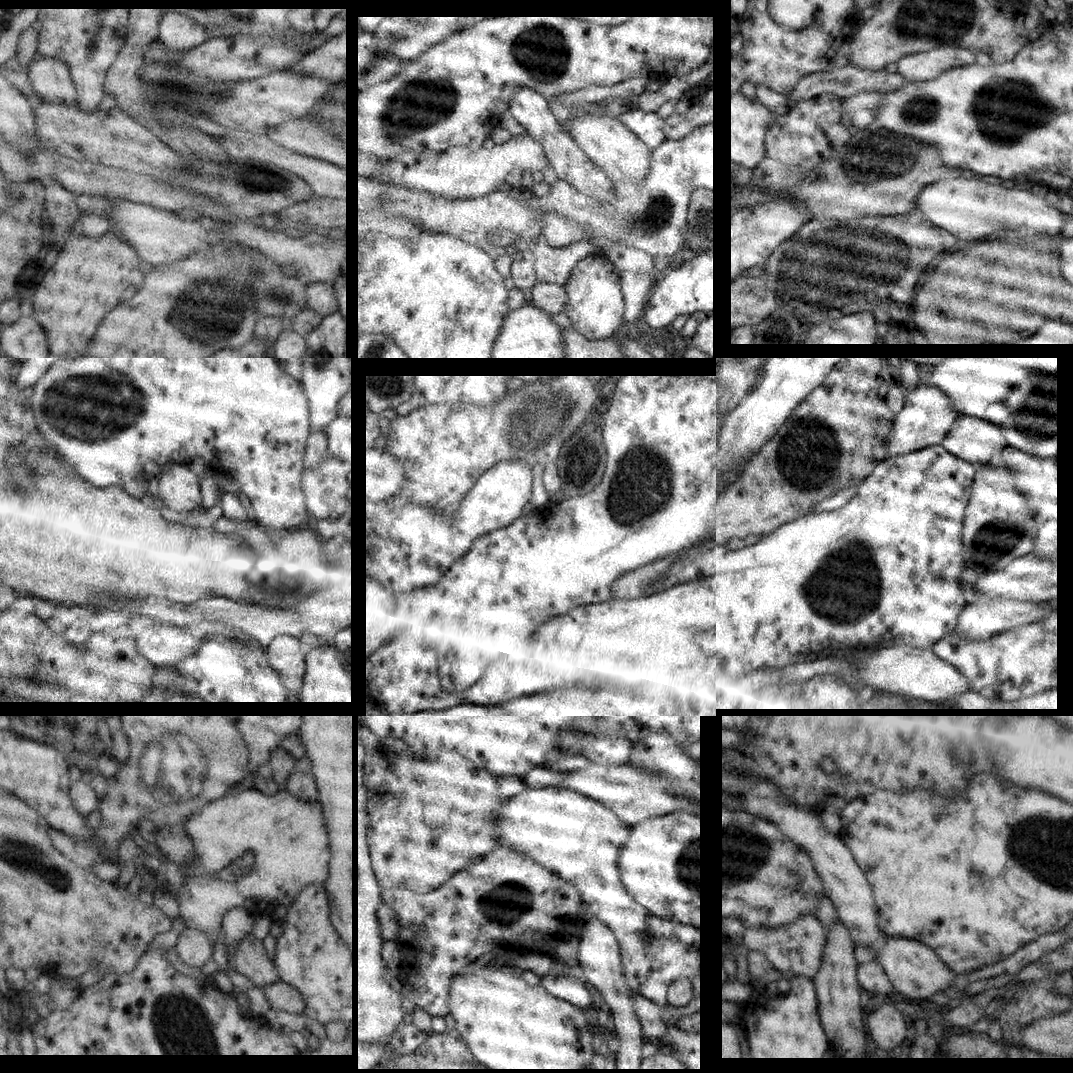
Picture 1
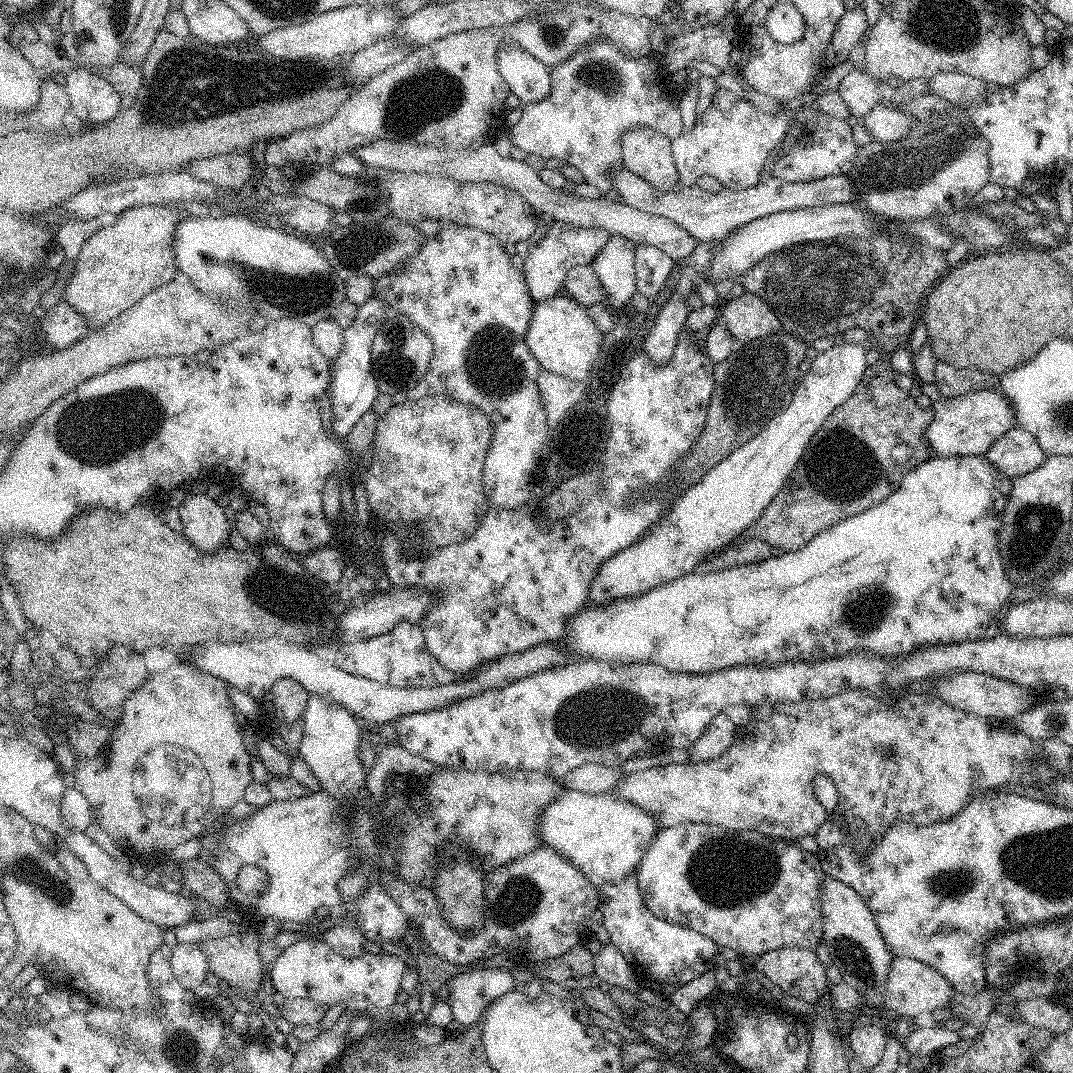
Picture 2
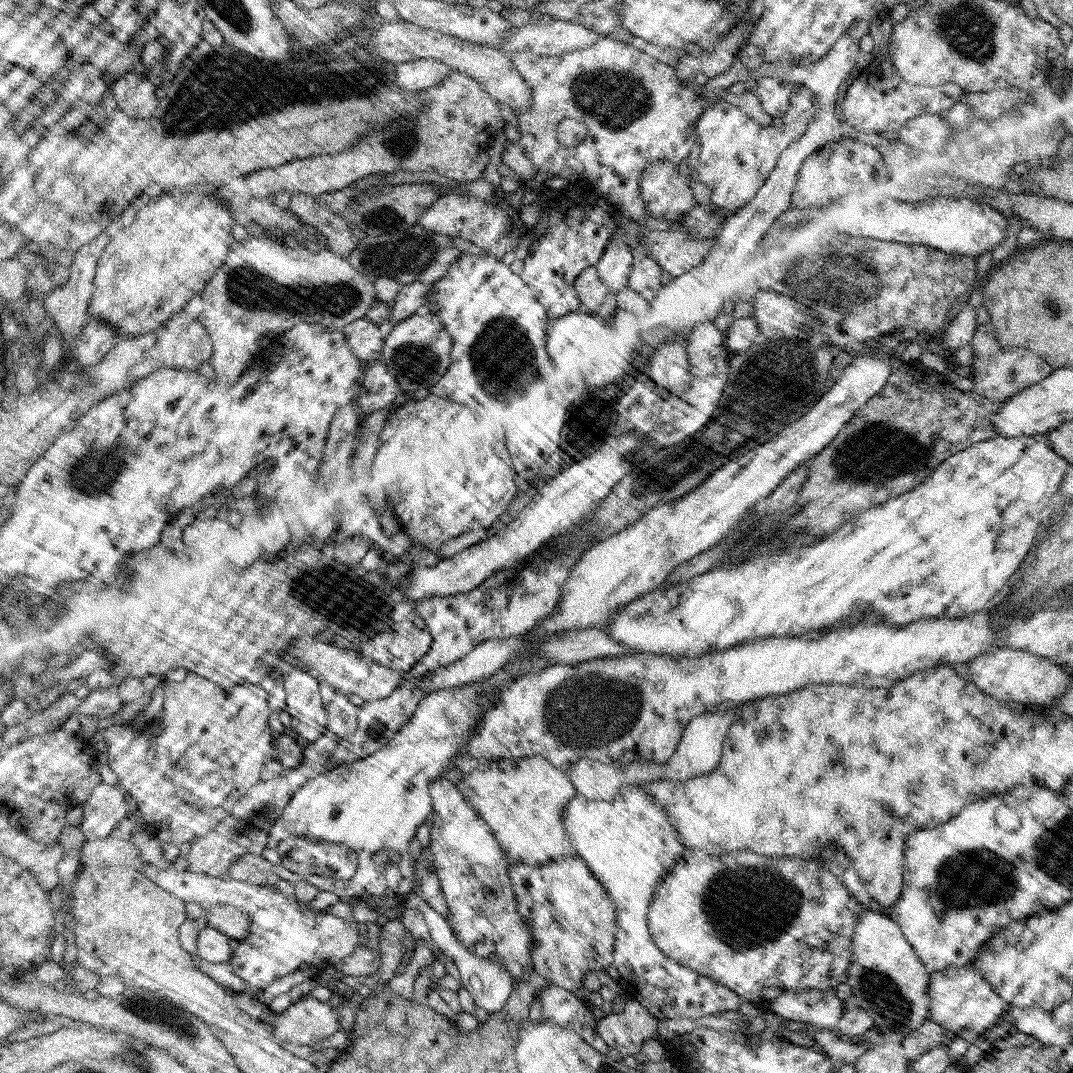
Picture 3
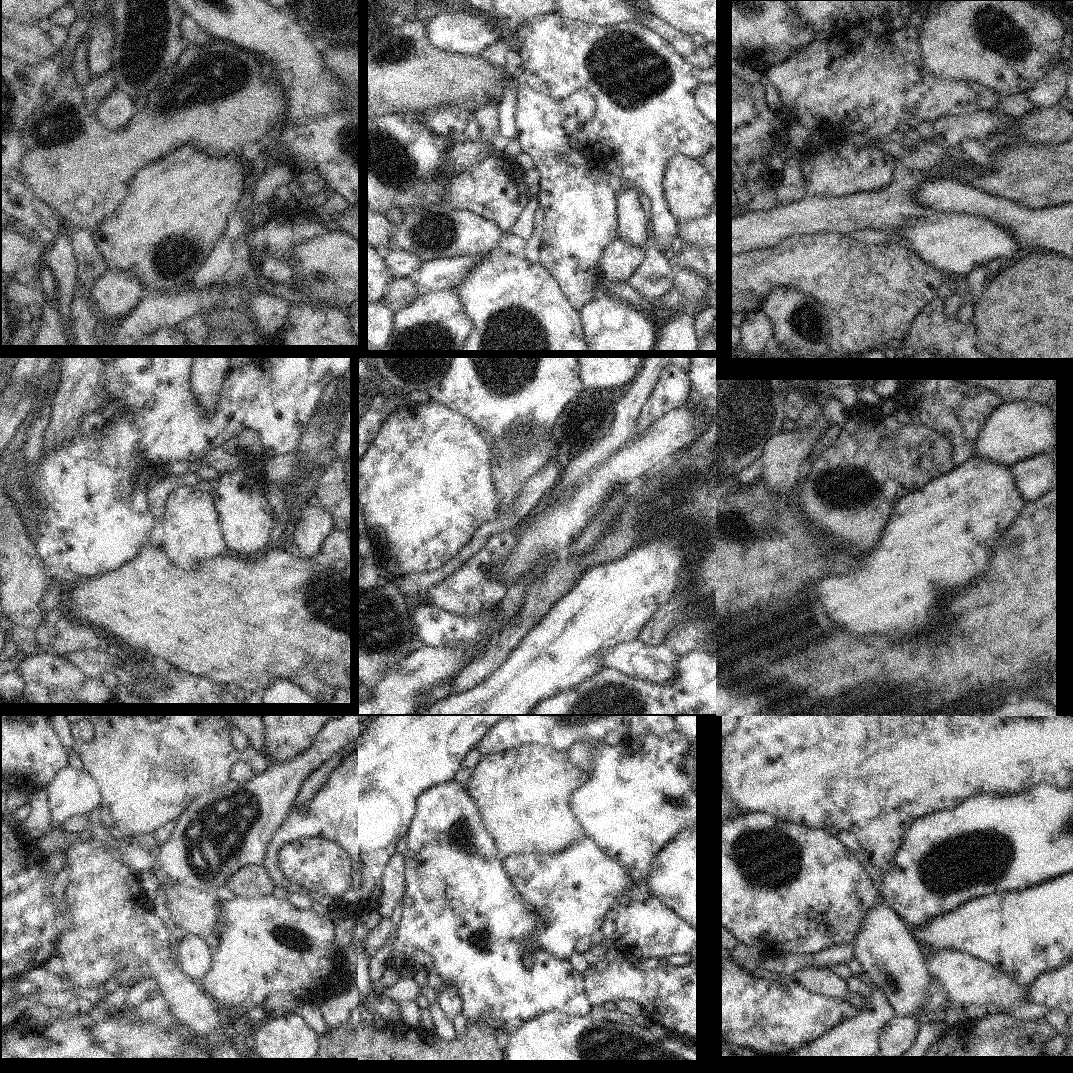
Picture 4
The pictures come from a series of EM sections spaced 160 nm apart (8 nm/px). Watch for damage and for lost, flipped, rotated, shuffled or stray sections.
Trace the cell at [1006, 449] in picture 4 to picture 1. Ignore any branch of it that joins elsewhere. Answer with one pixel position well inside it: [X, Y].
[927, 416]

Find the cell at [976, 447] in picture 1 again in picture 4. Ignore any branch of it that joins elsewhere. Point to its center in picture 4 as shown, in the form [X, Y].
[1034, 478]

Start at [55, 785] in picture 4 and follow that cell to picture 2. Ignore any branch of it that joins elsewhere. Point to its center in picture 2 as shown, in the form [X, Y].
[76, 807]

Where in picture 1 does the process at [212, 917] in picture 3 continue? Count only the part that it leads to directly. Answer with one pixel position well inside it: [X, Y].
[251, 958]

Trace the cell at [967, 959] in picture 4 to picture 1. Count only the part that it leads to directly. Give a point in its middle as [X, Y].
[918, 973]

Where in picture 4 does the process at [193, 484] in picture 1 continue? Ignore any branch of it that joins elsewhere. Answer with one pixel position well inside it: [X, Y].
[194, 532]

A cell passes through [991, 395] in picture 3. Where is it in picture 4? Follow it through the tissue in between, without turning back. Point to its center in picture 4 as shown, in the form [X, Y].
[935, 401]

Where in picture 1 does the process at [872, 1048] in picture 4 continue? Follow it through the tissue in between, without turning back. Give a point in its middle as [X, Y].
[886, 1028]

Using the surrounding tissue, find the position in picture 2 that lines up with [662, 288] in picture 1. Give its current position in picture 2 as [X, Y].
[675, 274]

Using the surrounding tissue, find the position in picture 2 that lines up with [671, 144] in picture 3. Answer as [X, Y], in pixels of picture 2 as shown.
[671, 129]

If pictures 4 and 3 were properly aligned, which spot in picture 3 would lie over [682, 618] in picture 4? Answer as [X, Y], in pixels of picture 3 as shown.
[670, 609]

